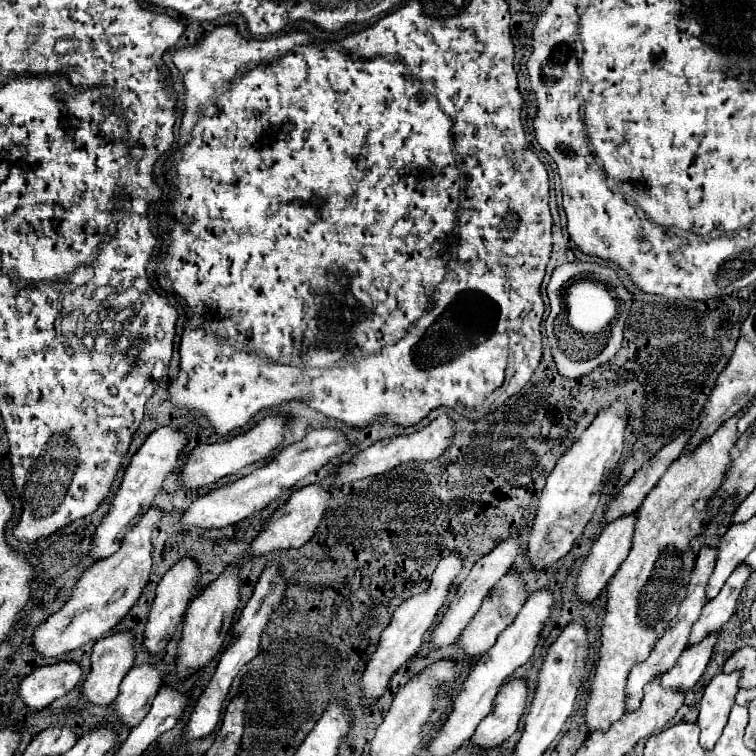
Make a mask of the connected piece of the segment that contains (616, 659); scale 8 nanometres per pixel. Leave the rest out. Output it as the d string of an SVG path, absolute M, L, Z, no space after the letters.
M744 410L724 422L720 430L696 448L696 452L688 456L682 454L638 508L632 550L606 588L606 616L600 626L602 644L584 714L588 732L604 732L612 722L622 718L626 700L624 688L630 668L648 658L656 640L664 634L668 622L678 612L678 604L682 602L688 586L688 576L694 568L688 542L696 536L696 532L700 532L706 518L708 500L720 488L720 482L730 466L730 450L738 440L736 422L742 414Z

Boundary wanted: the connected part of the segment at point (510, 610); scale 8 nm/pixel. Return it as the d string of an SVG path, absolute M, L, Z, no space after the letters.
M508 572L506 576L502 576L494 586L492 590L488 592L488 596L484 598L484 604L480 606L480 610L476 612L476 616L470 620L470 624L464 628L464 632L460 634L458 638L458 646L462 648L462 652L468 656L468 658L478 658L482 656L486 650L490 650L498 638L498 634L514 622L516 614L520 612L520 608L524 606L526 602L526 592L524 592L524 584L522 580L514 574L514 572Z

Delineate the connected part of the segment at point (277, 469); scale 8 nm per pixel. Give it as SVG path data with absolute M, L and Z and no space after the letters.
M334 428L312 430L300 442L294 442L294 444L282 448L262 468L250 472L248 476L242 476L240 480L236 480L232 484L214 488L208 494L198 496L186 508L186 512L182 512L182 518L180 518L182 530L190 530L190 528L208 530L208 528L224 528L224 526L238 524L240 520L252 516L256 510L262 510L270 502L282 498L298 480L302 480L304 476L316 472L318 468L322 468L330 458L340 456L348 446L350 446L350 440L340 430L334 430Z

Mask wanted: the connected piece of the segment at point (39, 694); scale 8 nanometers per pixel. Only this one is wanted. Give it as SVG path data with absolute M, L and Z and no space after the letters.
M58 662L52 666L34 668L34 672L22 680L18 698L26 704L26 708L38 712L52 704L56 698L62 698L74 690L80 676L82 668L74 662Z

